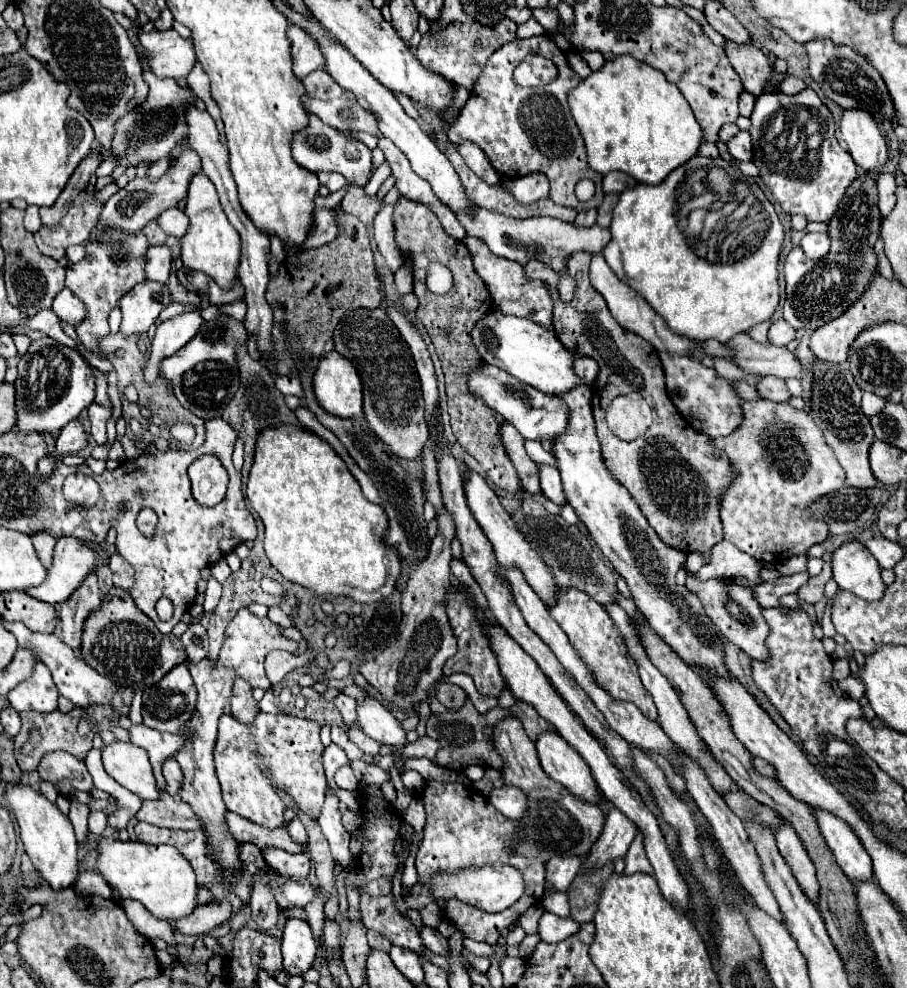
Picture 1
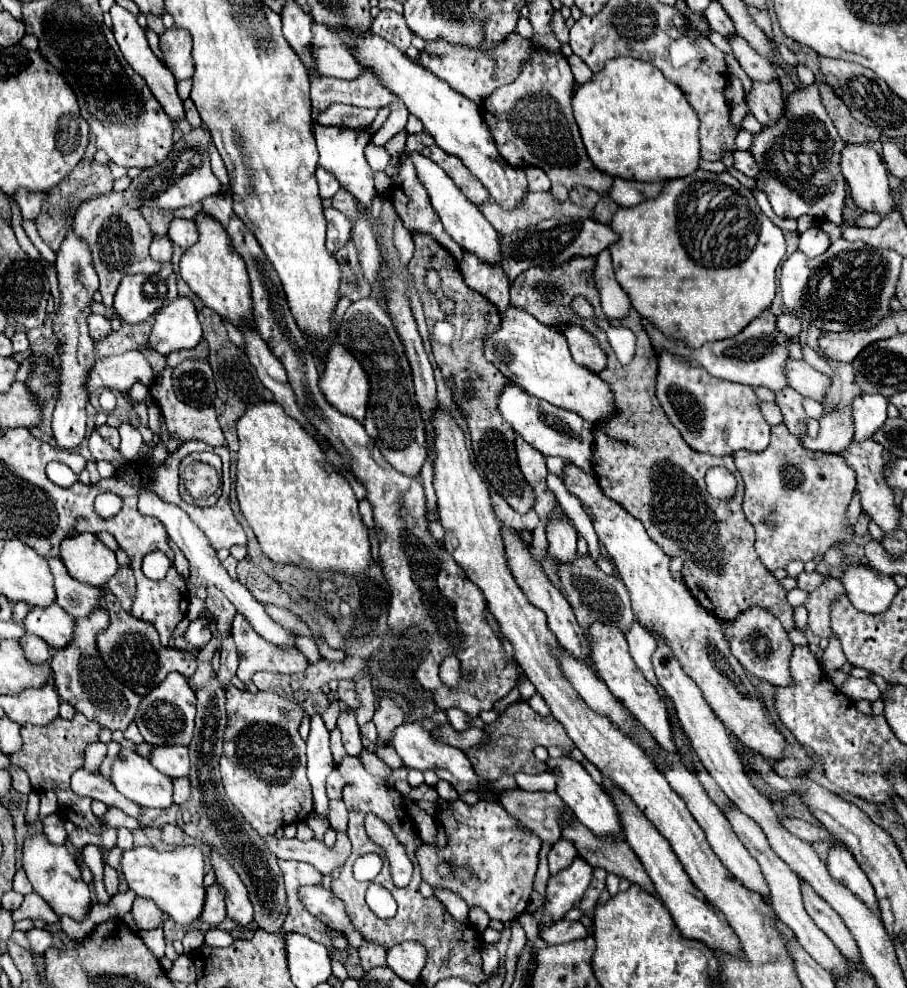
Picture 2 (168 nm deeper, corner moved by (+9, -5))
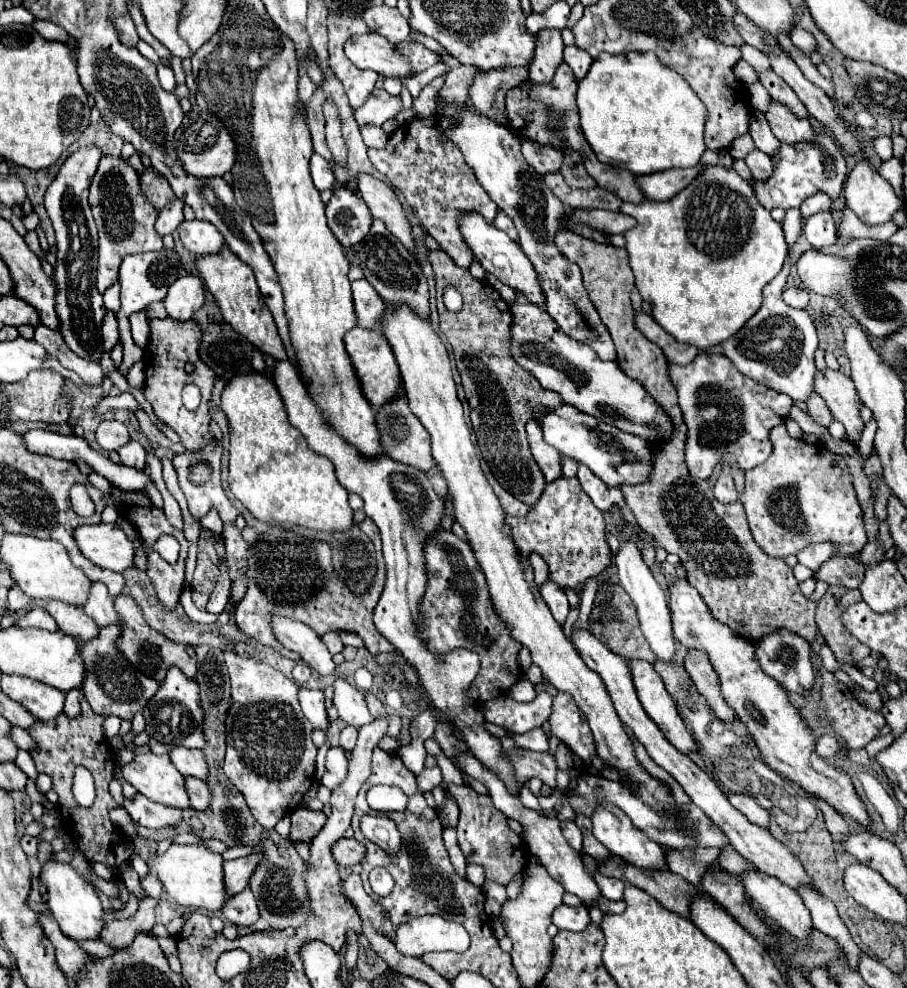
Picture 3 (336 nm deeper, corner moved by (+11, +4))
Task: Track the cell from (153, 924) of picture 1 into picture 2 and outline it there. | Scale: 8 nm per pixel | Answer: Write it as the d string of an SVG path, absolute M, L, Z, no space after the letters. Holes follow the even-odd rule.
M135 898L133 916L135 916L139 930L153 930L161 924L161 910L149 898Z

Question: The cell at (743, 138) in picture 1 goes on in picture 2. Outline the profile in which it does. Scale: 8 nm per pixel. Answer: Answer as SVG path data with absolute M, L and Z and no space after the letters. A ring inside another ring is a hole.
M737 150L737 152L733 154L733 158L735 158L735 168L737 168L739 172L743 172L743 174L749 176L749 178L757 178L757 176L759 176L761 168L759 168L759 164L755 162L755 158L753 158L751 152L741 152L741 150Z

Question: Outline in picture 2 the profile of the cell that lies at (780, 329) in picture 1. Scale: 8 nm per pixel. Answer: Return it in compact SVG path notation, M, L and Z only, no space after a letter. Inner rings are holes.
M783 312L777 318L777 328L789 336L797 336L801 332L801 320L797 318L795 312Z

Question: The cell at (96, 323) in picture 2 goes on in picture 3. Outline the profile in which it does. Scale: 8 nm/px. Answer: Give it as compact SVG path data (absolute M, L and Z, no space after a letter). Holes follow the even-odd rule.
M107 311L107 315L103 317L103 327L101 327L101 335L107 343L107 351L111 351L115 347L115 343L119 341L119 329L117 329L117 319L113 311Z

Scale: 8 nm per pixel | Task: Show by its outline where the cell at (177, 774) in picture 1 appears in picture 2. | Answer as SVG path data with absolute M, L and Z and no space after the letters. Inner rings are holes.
M175 778L173 780L173 800L175 800L175 804L179 806L179 804L183 804L187 798L189 798L189 794L191 794L191 784L189 784L189 778Z

